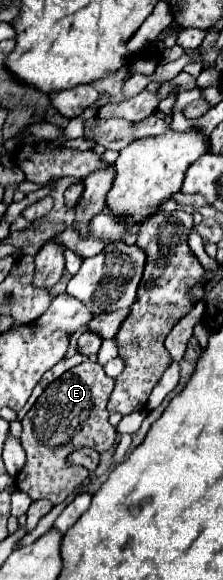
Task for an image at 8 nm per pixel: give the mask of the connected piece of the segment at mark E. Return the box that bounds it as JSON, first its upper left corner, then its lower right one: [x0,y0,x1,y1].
[16,362,116,504]

